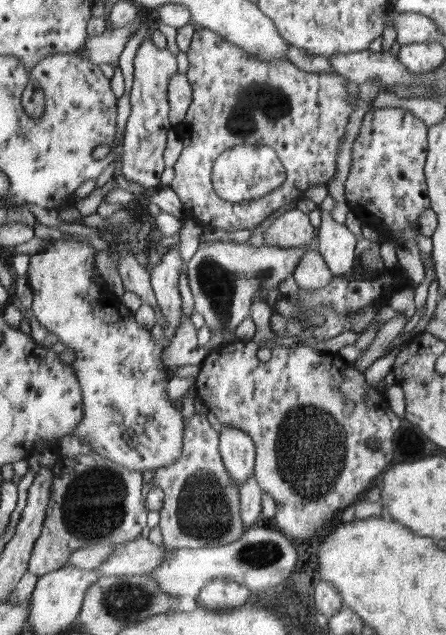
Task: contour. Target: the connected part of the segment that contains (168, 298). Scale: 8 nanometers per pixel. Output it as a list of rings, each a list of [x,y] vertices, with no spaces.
[[[175,245],[170,247],[167,253],[163,252],[161,262],[157,266],[149,268],[150,285],[161,308],[161,314],[167,322],[163,329],[167,338],[165,345],[175,336],[182,317],[182,300],[178,288],[185,266],[186,263],[181,260],[179,247]]]

